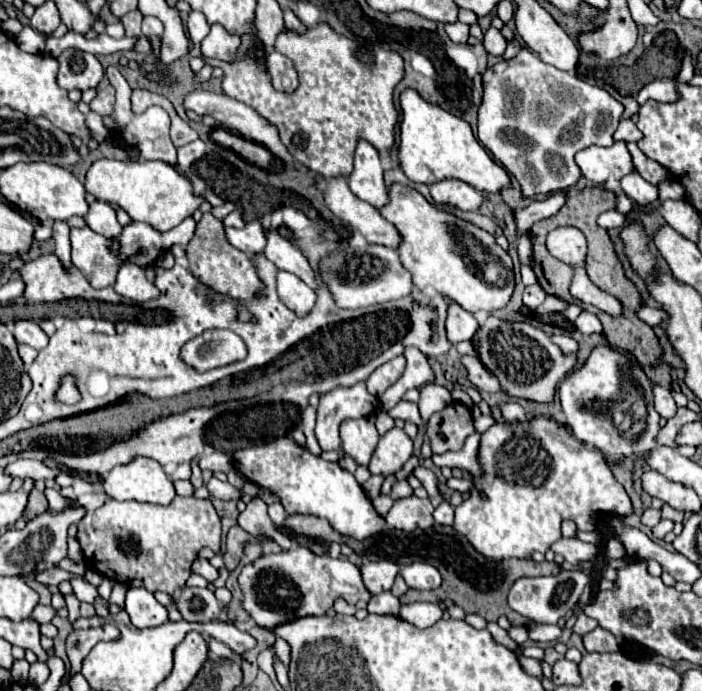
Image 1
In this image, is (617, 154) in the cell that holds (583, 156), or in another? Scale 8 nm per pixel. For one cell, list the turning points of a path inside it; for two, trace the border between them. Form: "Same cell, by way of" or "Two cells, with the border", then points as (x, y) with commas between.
Same cell, by way of (593, 153)

